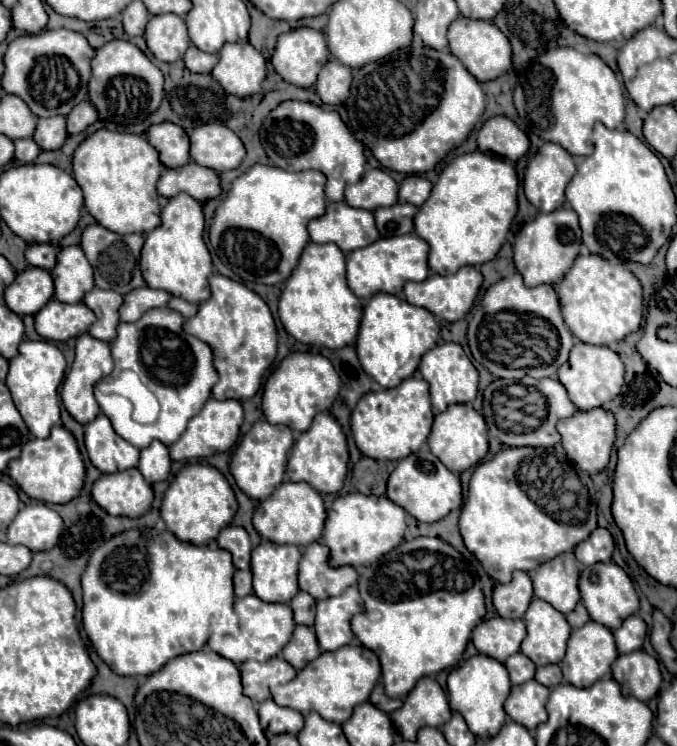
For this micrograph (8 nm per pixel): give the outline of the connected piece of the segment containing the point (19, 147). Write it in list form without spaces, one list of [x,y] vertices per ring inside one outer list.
[[[16,139],[14,147],[16,147],[14,157],[20,163],[32,163],[38,157],[38,153],[40,153],[40,147],[32,139]]]

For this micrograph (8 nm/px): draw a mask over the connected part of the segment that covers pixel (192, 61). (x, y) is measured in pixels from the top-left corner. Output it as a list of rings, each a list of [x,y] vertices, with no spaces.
[[[190,45],[184,55],[184,63],[192,73],[210,73],[214,69],[216,61],[218,61],[218,55],[204,53],[204,51],[196,49],[194,45]]]

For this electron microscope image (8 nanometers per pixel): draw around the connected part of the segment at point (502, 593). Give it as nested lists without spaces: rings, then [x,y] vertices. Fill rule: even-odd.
[[[516,571],[512,583],[494,587],[494,609],[504,619],[522,619],[532,601],[532,581],[526,573]]]

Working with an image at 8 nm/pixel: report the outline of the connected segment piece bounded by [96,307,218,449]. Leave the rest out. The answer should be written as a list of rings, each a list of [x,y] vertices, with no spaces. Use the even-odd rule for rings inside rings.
[[[168,307],[150,309],[136,323],[120,323],[118,337],[110,343],[114,371],[132,369],[140,381],[158,397],[160,415],[150,425],[140,425],[132,421],[132,405],[128,399],[120,395],[104,395],[96,389],[96,399],[102,413],[110,419],[114,431],[132,443],[138,449],[148,447],[154,439],[164,445],[172,445],[186,429],[188,421],[200,413],[202,405],[210,399],[212,385],[216,385],[216,369],[212,365],[212,351],[204,341],[184,333],[182,329],[184,317]]]

